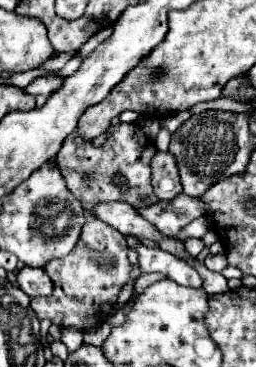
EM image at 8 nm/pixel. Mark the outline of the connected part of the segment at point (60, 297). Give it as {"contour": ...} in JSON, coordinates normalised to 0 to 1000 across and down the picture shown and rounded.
{"contour":[[[352,594],[320,616],[320,643],[289,670],[289,687],[180,719],[172,736],[211,768],[211,796],[195,807],[125,812],[117,839],[156,872],[188,866],[234,894],[367,894],[406,872],[406,828],[453,828],[477,779],[508,763],[516,725],[492,687],[492,649],[453,621]]]}

